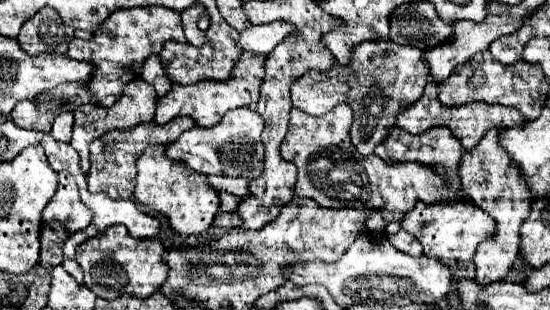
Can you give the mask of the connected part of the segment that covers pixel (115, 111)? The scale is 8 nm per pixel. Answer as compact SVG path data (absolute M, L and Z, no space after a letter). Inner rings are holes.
M136 78L134 82L128 82L124 86L124 92L122 92L122 96L118 98L116 104L112 104L112 106L80 106L80 108L74 110L74 134L72 134L70 144L80 154L80 166L84 170L84 174L90 168L90 154L88 154L90 140L102 136L106 130L114 130L114 128L122 130L122 128L132 128L132 126L138 126L138 124L152 122L154 100L156 100L154 88L150 92L150 86L142 78Z

